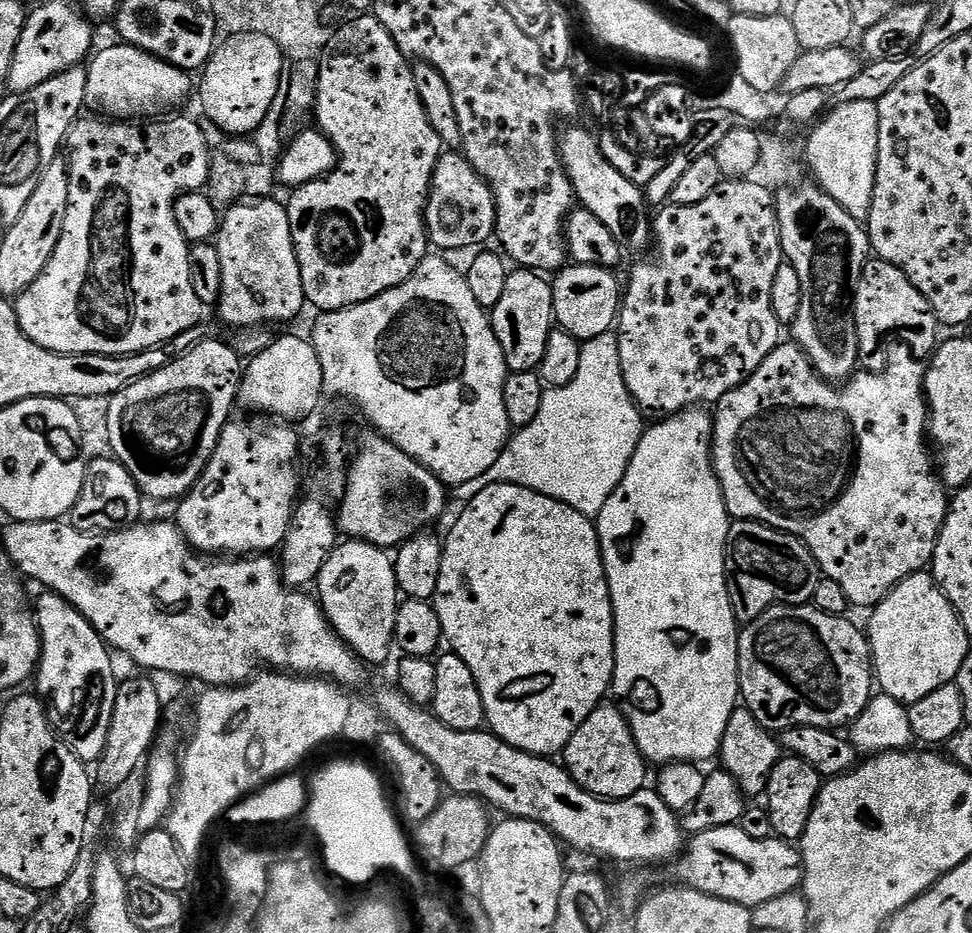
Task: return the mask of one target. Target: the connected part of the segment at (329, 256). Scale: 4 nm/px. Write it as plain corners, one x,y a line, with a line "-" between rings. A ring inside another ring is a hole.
360,14
349,24
344,24
340,29
333,31
329,42
320,57
320,70
315,77
316,96
314,95
314,120
319,131
332,139
332,145
336,147
336,168
319,180
311,180
306,186
295,189
292,196
286,200
292,237
296,247
296,257
302,270
302,284
304,286
304,299
309,305
320,308
321,313
337,312
343,308
349,308
355,304
366,302
410,278
414,270
422,263
424,257
429,255
430,241
428,238
428,227
424,221
424,211
428,205
428,194
432,190
432,179
434,170
438,166
442,155
442,143
434,126
430,124
430,118
426,116
426,110
422,106
422,98
418,98
418,86
414,82
412,64
409,57
398,50
394,38
390,38
390,30
382,26
382,22
376,20
375,15

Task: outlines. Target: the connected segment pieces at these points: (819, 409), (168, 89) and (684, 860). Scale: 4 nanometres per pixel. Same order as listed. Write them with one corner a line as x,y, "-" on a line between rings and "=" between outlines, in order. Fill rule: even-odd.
782,342
772,351
770,358
766,358
766,362
762,362
762,366
758,366
758,370
754,370
754,374
750,374
746,382
742,382
742,386
730,390
730,394
723,396
714,408
712,463
716,466
716,477
720,479
720,489
728,507
729,517
733,521
759,520
762,524
789,532
791,536
803,540
810,554
814,554
821,573
842,586
849,605
856,607
857,604
865,610
875,608
902,581
916,572
925,571
931,565
944,519
948,517
950,496
939,475
934,471
934,460
926,443
928,432
928,401
924,395
926,368
923,363
915,359
907,359
901,364
889,363
882,372
857,371
851,379
837,386
833,381
824,380
817,374
799,344
=
116,42
113,48
104,48
98,52
91,57
87,65
84,103
89,113
99,114
117,122
136,122
141,119
139,116
160,118
183,109
180,107
183,106
184,99
191,92
193,95
194,80
188,77
191,75
185,69
175,63
167,64
164,61
167,59
137,48
135,43
=
739,826
695,833
675,861
674,867
676,867
676,876
680,879
677,881
683,887
698,889
707,896
740,904
749,910
774,898
782,898
786,894
797,891
804,879
804,861
801,860
799,847
795,843
779,838
766,840
750,838
750,835
744,833

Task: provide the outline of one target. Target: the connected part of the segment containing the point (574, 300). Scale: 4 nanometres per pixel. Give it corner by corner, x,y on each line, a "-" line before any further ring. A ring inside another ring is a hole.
578,263
565,266
555,273
554,279
551,281
552,315
559,331
568,332
574,339
581,342
590,338
598,338
598,334
606,334
613,331
616,326
616,317
622,311
622,292
620,296
620,284
616,281
616,275
617,273
610,268
586,266

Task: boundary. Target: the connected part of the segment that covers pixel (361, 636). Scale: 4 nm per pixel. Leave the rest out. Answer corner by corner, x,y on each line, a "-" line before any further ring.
345,539
337,543
336,549
322,566
318,581
318,599
332,629
343,638
344,643
364,661
365,665
384,664
388,655
394,652
396,639
396,610
398,607
398,589
394,560
385,549
367,544
365,540

